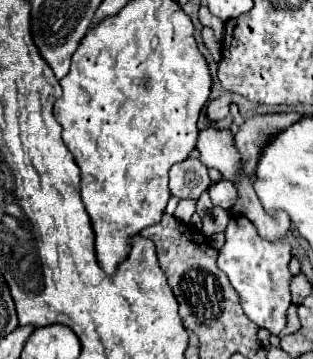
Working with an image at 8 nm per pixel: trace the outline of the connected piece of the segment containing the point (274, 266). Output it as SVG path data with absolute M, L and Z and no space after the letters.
M232 217L226 227L226 243L218 253L218 267L228 275L232 287L240 295L240 303L244 313L258 325L272 331L272 335L280 335L288 321L290 307L290 245L288 241L270 243L262 239L256 227L246 217Z

